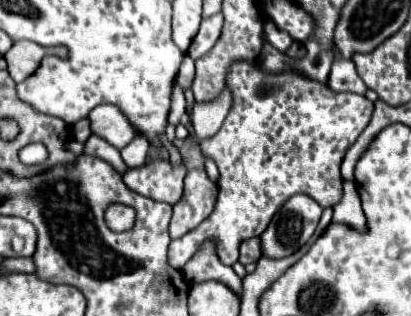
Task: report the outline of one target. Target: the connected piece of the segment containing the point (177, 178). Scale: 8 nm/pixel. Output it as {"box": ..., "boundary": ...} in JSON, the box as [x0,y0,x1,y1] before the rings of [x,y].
{"box":[124,160,186,204],"boundary":[[[154,160],[142,168],[130,168],[124,174],[124,182],[146,198],[174,204],[182,196],[184,176],[186,168],[172,168],[170,162]]]}

